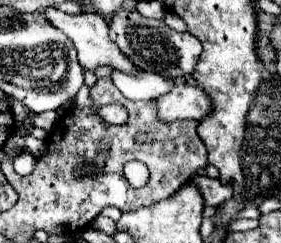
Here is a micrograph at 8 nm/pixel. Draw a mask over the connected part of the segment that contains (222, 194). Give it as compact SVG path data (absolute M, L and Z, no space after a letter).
M195 176L193 182L201 188L205 206L221 206L225 200L233 196L233 184L223 184L221 180L213 180L209 176Z

